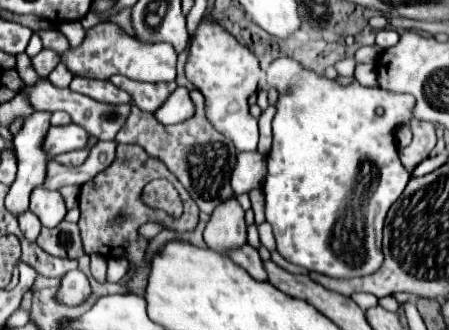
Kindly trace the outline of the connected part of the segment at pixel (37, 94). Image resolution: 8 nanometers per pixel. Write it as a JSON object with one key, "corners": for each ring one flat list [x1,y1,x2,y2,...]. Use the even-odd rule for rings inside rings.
{"corners":[[40,79,32,89,28,89,28,95,30,95,30,103,32,103,32,107,36,111,50,111,50,113,54,113,54,111,66,111,76,125,84,127,96,139,114,139,116,133,124,127,124,121,128,119,128,113,132,109,132,103,126,103,126,105,98,103,98,101,94,101,88,95,70,91,68,87,66,89,56,87,48,79]]}

